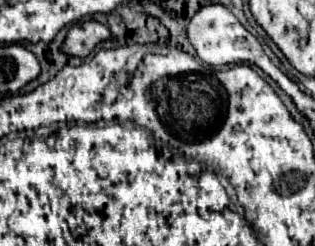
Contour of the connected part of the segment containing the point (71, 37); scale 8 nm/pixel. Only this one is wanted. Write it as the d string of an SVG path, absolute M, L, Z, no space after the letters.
M86 20L80 24L74 24L62 44L62 52L66 56L78 56L78 58L86 58L98 42L110 38L110 30L96 22L96 20Z

